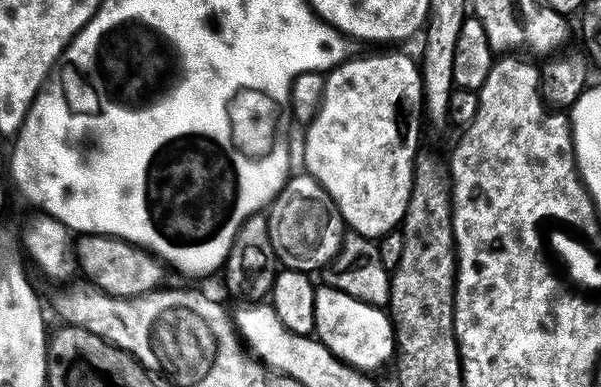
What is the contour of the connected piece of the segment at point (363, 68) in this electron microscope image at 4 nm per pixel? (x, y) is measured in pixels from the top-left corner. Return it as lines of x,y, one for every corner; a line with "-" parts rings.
406,55
358,58
329,72
322,107
307,130
305,170
331,195
353,234
380,241
401,228
412,197
414,165
420,154
418,142
424,124
422,73
419,64

